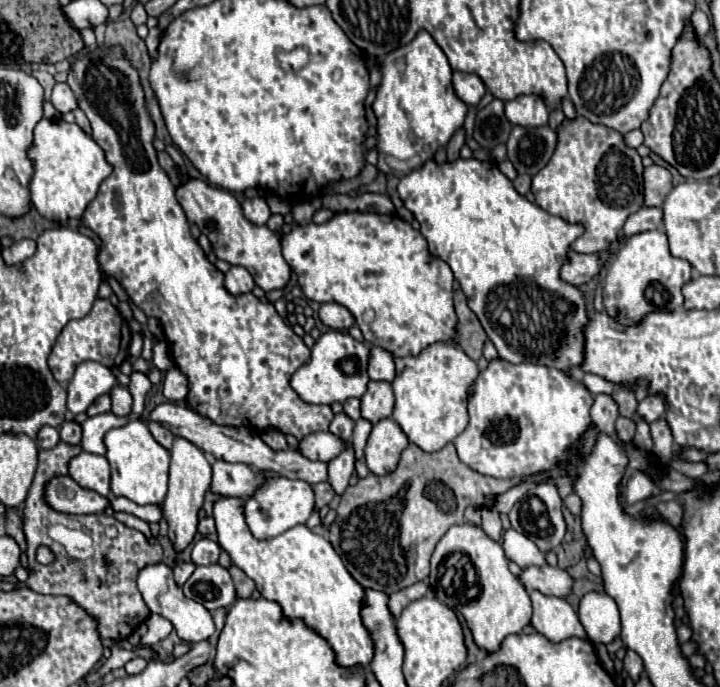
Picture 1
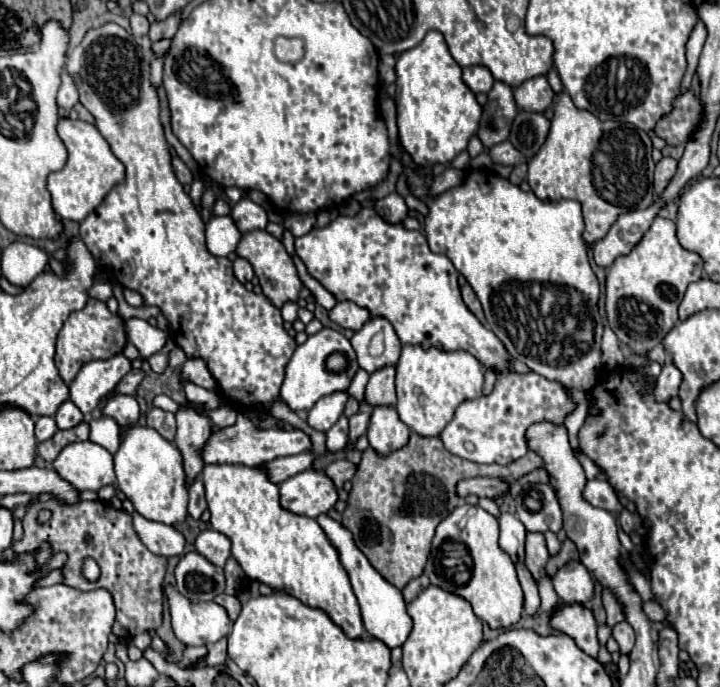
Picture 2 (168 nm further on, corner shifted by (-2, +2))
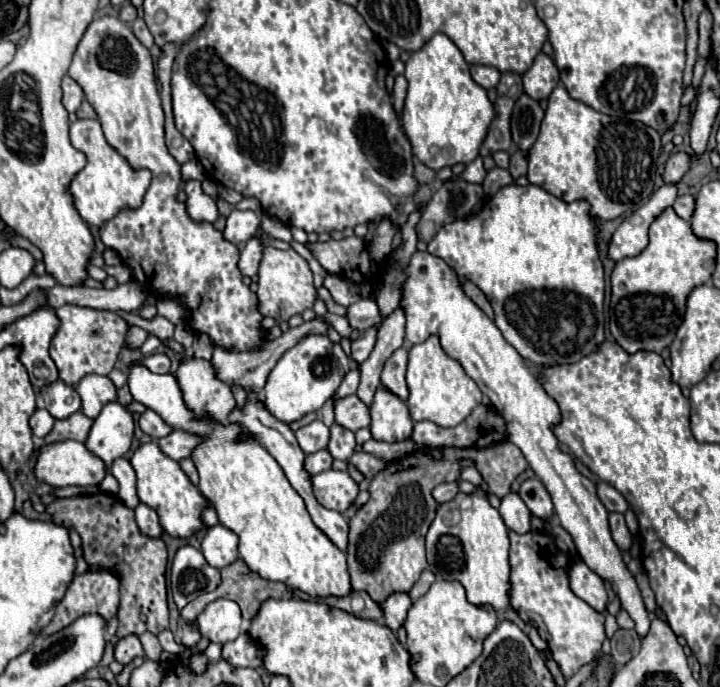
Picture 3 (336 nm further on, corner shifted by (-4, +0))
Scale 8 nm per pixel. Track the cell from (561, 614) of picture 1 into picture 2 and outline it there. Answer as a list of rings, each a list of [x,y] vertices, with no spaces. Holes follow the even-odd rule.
[[[527,532],[525,536],[525,566],[533,574],[535,580],[545,576],[545,564],[547,564],[549,552],[545,546],[545,536],[539,532]]]

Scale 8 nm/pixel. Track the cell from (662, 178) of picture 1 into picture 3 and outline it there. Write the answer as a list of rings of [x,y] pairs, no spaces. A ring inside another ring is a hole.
[[[675,152],[669,156],[667,164],[665,164],[665,172],[663,172],[663,182],[665,184],[671,184],[671,182],[679,182],[685,172],[689,170],[691,166],[691,160],[689,160],[689,154],[685,152]]]

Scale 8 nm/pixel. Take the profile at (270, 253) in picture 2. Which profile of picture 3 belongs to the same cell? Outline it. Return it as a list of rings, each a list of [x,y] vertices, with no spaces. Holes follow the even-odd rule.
[[[263,248],[263,258],[259,264],[259,308],[265,316],[273,316],[277,320],[289,320],[295,314],[301,314],[305,308],[311,308],[317,300],[317,292],[313,288],[313,274],[309,264],[295,250],[279,250],[279,248]]]

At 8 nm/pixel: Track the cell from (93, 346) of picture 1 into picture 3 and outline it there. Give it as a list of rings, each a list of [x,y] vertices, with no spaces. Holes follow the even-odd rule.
[[[71,304],[57,308],[57,316],[61,320],[61,326],[51,342],[49,352],[51,352],[53,362],[57,364],[59,378],[65,384],[75,386],[87,374],[107,376],[113,370],[117,356],[123,348],[127,322],[115,312],[97,312],[93,308],[81,308],[81,306],[71,306]]]

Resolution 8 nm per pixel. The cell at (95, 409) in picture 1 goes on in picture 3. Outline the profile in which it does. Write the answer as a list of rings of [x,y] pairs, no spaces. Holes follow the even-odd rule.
[[[165,354],[147,356],[147,358],[143,358],[141,364],[145,364],[145,368],[149,368],[155,374],[167,374],[169,372],[169,366],[171,366],[171,362],[169,362],[169,358]]]

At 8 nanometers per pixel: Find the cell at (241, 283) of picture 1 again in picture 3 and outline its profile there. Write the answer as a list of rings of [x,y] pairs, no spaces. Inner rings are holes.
[[[251,238],[243,248],[241,248],[241,258],[239,258],[239,270],[243,276],[253,278],[257,274],[259,262],[261,262],[261,252],[263,246],[259,244],[259,238]]]

